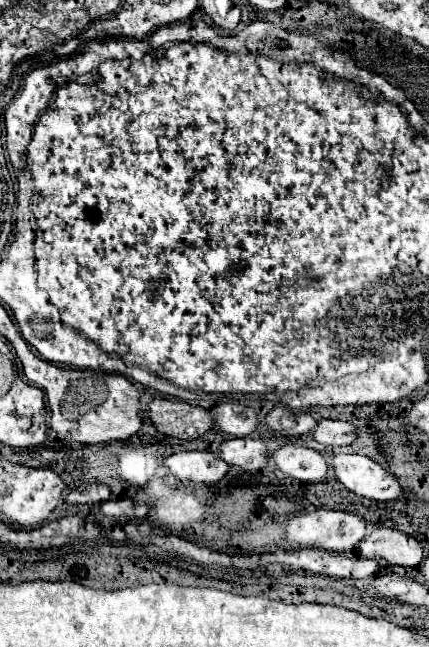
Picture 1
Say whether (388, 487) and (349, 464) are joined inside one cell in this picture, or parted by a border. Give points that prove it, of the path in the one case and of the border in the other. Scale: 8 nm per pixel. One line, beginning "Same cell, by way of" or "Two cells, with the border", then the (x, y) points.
Same cell, by way of (367, 479)

